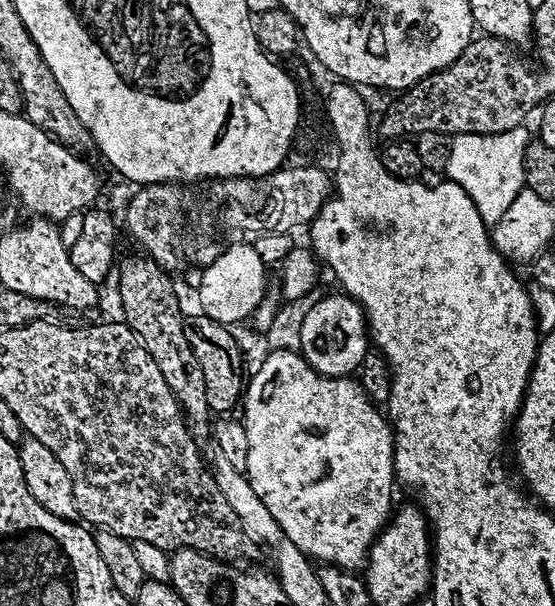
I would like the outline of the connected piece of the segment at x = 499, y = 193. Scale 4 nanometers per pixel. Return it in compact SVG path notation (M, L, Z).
M521 125L506 133L493 135L457 135L452 141L450 165L446 175L451 182L457 183L474 201L482 221L495 225L502 221L502 213L510 209L514 197L525 190L524 154L530 141L527 126Z

